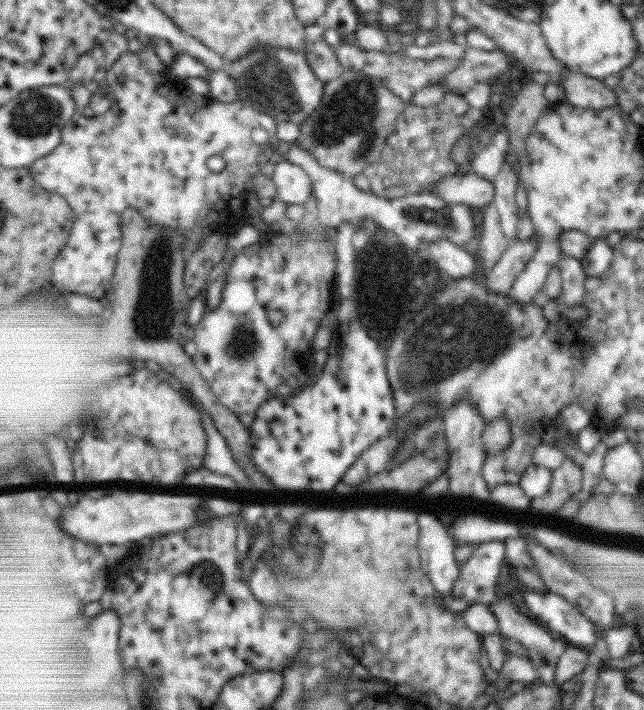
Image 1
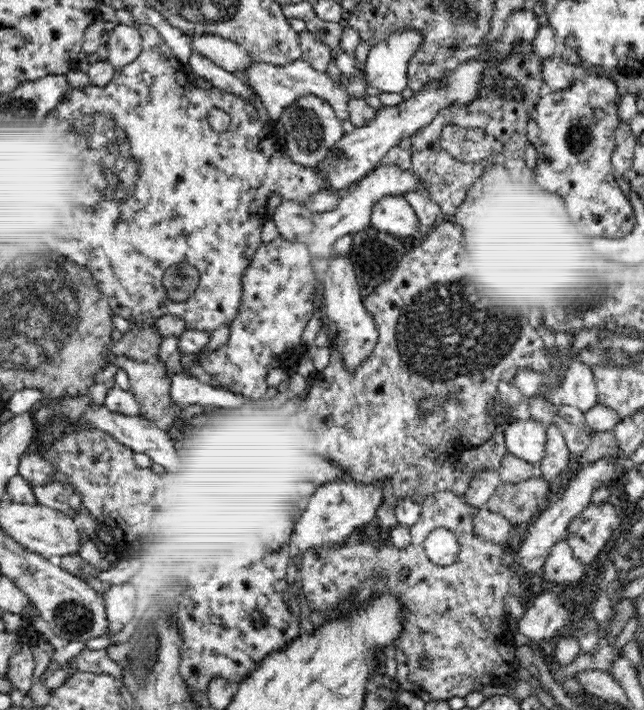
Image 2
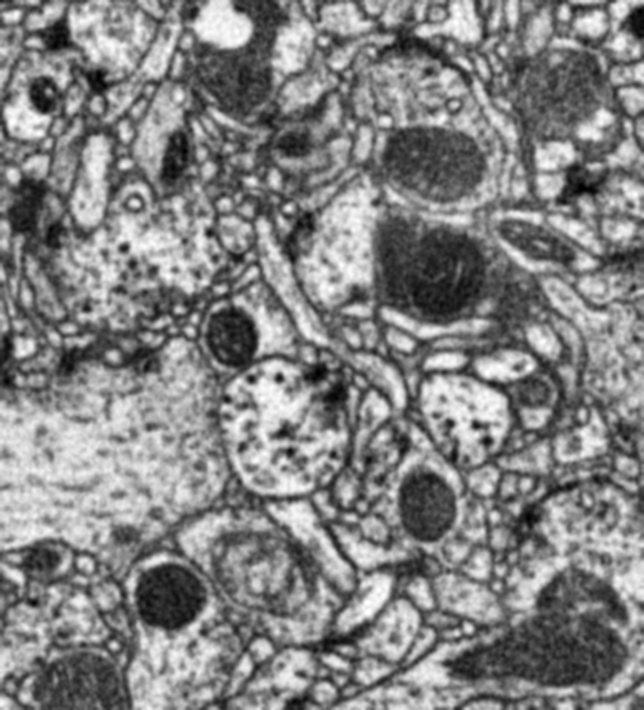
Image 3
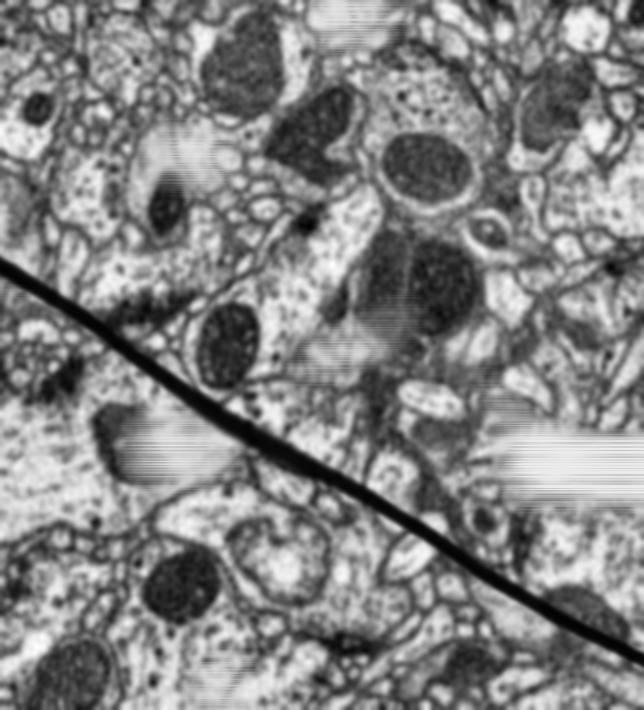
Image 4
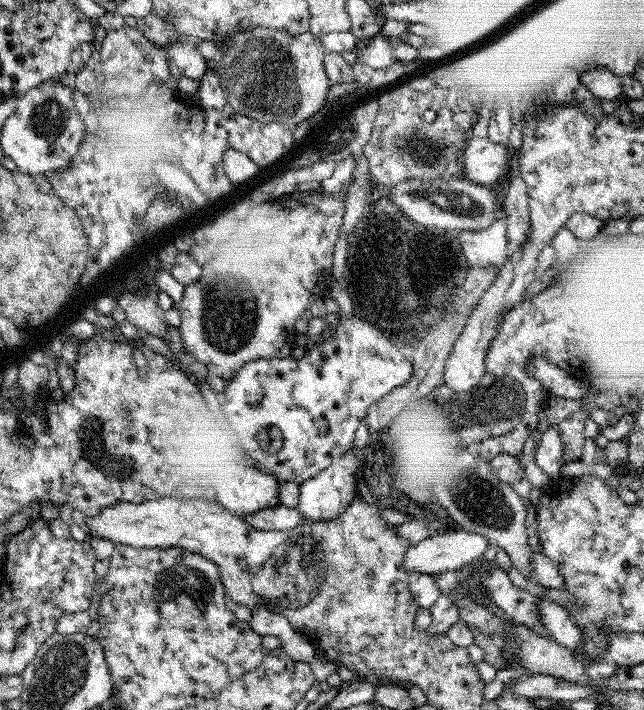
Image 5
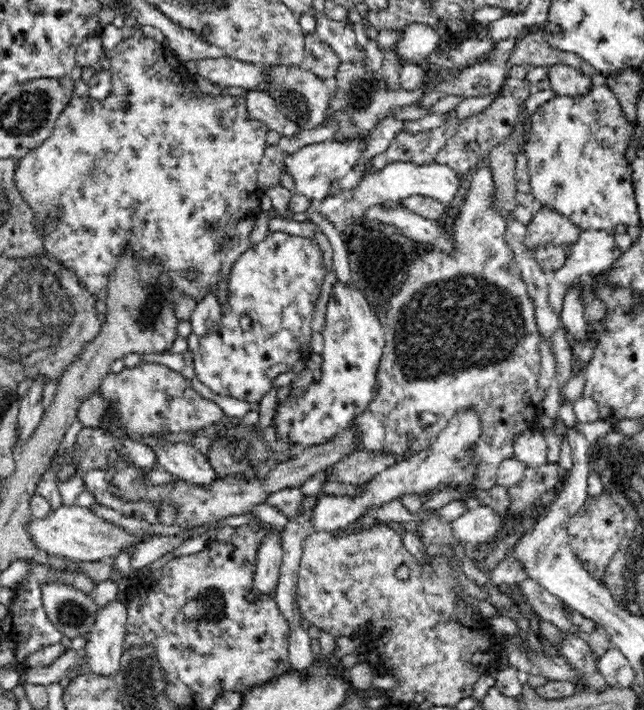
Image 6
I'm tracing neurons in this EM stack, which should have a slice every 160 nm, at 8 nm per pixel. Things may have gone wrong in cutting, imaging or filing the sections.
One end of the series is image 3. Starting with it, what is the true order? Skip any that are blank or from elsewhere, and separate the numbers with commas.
3, 4, 5, 1, 6, 2

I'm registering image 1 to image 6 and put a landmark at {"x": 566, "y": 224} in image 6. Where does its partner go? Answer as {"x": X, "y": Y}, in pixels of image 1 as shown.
{"x": 565, "y": 232}

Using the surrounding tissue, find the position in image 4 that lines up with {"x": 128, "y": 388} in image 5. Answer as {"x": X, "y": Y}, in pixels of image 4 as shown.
{"x": 149, "y": 386}

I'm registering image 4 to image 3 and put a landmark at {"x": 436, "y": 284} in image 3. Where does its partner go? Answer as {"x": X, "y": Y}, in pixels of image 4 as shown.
{"x": 431, "y": 292}

